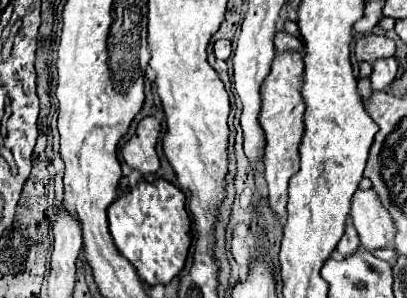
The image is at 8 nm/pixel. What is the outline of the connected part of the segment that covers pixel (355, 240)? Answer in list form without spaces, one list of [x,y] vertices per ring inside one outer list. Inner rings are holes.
[[[351,218],[345,222],[345,234],[343,234],[343,238],[339,240],[339,244],[337,244],[337,252],[341,254],[341,256],[349,256],[349,254],[353,254],[355,252],[355,248],[359,248],[359,236],[357,236],[357,232],[355,232],[355,226],[351,224]]]

